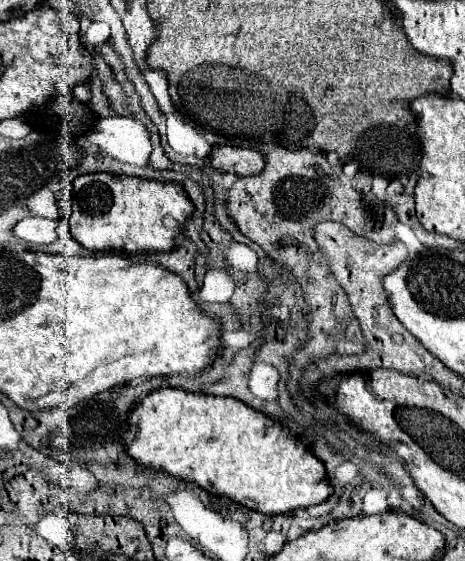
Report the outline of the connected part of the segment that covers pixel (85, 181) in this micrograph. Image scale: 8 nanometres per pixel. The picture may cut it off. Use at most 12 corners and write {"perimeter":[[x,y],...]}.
{"perimeter":[[106,172],[70,190],[92,252],[168,252],[194,212],[178,184]]}

